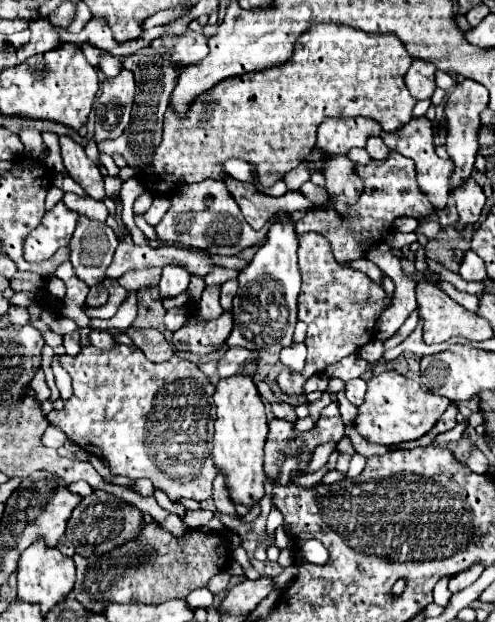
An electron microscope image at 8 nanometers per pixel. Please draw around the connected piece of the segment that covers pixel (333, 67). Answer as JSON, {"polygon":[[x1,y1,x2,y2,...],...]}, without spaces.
{"polygon":[[313,25,309,33,299,37,293,59,285,65,277,69,243,73,239,77,221,81,203,93,201,99,193,101,183,117,167,107,161,145,155,149,153,161,139,169,143,175,141,179,149,191,153,191,153,183,163,175,171,175,177,181,177,189,203,179,225,181,227,173,223,171,221,163,237,157,253,163,263,189,269,189,283,179,285,173,299,167,299,163,309,157,315,145,317,127,325,117,369,117,377,121,385,133,395,133,407,125,417,103,403,83,403,75,409,67,411,59,407,57,401,41,395,37,377,37,345,25]]}

